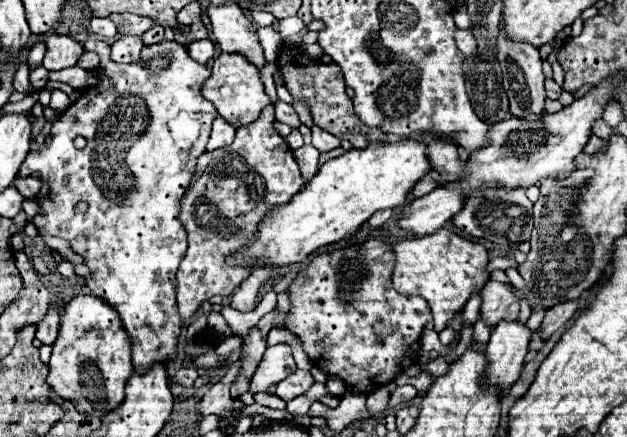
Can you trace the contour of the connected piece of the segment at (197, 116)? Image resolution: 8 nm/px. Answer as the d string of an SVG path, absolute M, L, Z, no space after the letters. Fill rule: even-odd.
M87 39L83 47L85 51L97 53L101 59L95 69L99 81L85 87L79 99L53 123L49 133L51 143L43 143L41 147L33 145L33 153L27 155L19 173L23 177L39 173L43 183L35 197L43 215L33 217L39 237L69 239L71 249L85 259L91 269L91 275L87 277L91 293L117 309L123 327L131 337L135 371L145 373L153 363L165 363L169 357L177 355L181 315L175 301L175 273L187 251L187 233L179 221L179 209L181 197L195 171L197 157L205 151L209 141L217 109L201 95L201 89L209 79L209 69L193 61L187 49L177 41L163 39L161 43L143 47L141 59L151 59L163 51L171 51L173 61L159 75L149 75L141 65L115 63L107 41ZM75 135L83 135L87 139L85 149L73 147ZM81 201L87 203L85 211L75 209Z

